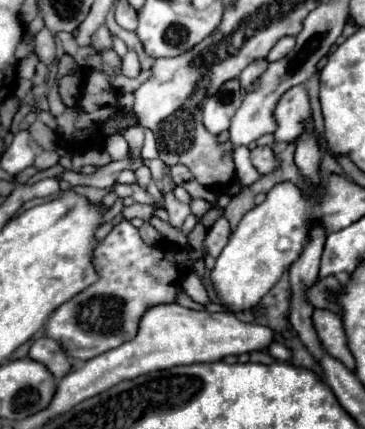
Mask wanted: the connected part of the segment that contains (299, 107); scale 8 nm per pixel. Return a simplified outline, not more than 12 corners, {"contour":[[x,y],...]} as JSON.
{"contour":[[303,86],[287,90],[275,106],[275,142],[293,142],[311,116]]}

